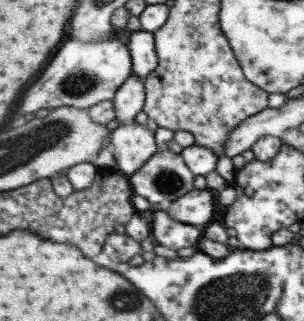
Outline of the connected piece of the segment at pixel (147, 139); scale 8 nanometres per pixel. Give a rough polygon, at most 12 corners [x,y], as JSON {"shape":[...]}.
{"shape":[[135,122],[110,136],[115,163],[130,177],[159,150]]}

